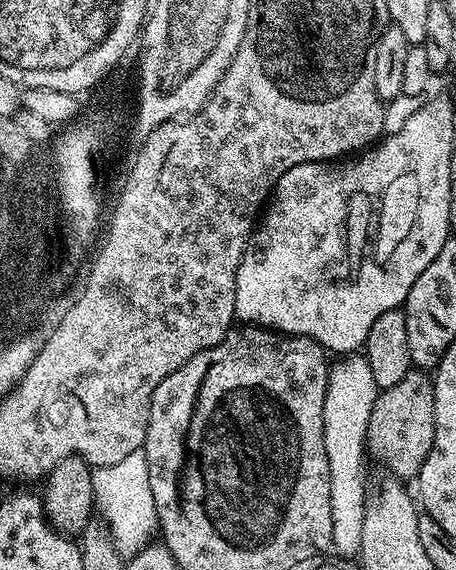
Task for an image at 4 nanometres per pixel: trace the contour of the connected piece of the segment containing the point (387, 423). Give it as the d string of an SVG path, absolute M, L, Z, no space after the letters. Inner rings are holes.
M411 370L403 378L403 382L395 382L395 386L378 391L377 401L371 410L371 422L367 422L367 438L365 446L370 457L382 460L390 468L392 475L402 482L409 482L416 477L423 466L427 454L435 438L435 398L433 397L433 381L424 371Z

